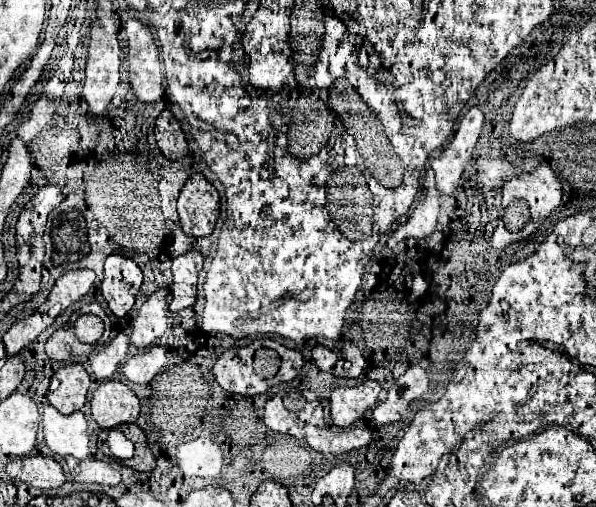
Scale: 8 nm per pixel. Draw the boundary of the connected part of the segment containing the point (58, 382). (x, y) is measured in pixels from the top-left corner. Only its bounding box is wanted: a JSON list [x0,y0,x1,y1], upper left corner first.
[48,364,90,414]

